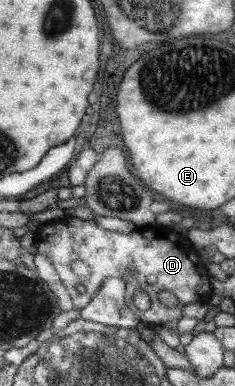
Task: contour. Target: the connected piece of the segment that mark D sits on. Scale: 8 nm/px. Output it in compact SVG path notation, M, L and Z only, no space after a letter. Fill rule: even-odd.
M65 217L41 223L36 230L38 253L47 257L61 278L63 286L73 301L73 308L80 310L87 307L95 294L102 288L106 278L118 277L125 281L125 302L133 309L140 319L146 323L163 325L166 322L180 319L182 307L192 302L208 302L214 290L210 288L209 273L203 266L199 254L186 246L184 242L170 242L162 238L146 238L138 229L131 234L110 232L96 225L94 221L80 220L76 217ZM72 262L84 262L90 266L90 275L80 277L72 270ZM136 292L148 294L152 305L146 312L142 312L133 305ZM160 292L172 292L179 301L178 308L166 308L158 302Z

